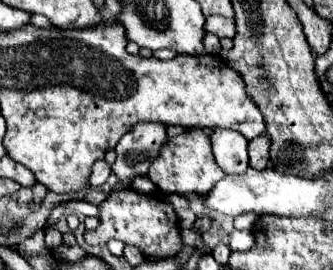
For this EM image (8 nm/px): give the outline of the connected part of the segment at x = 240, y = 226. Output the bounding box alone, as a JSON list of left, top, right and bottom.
[234,213,257,230]

